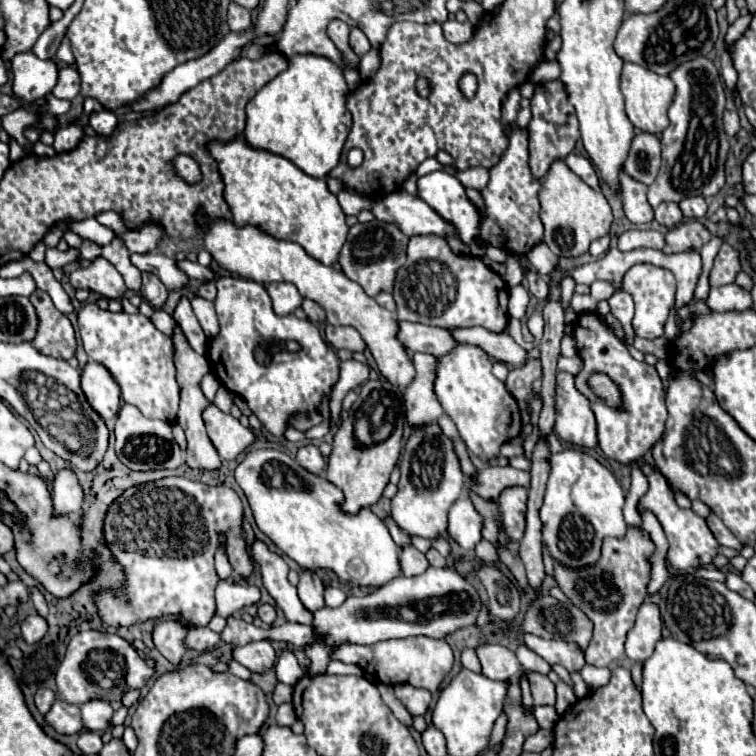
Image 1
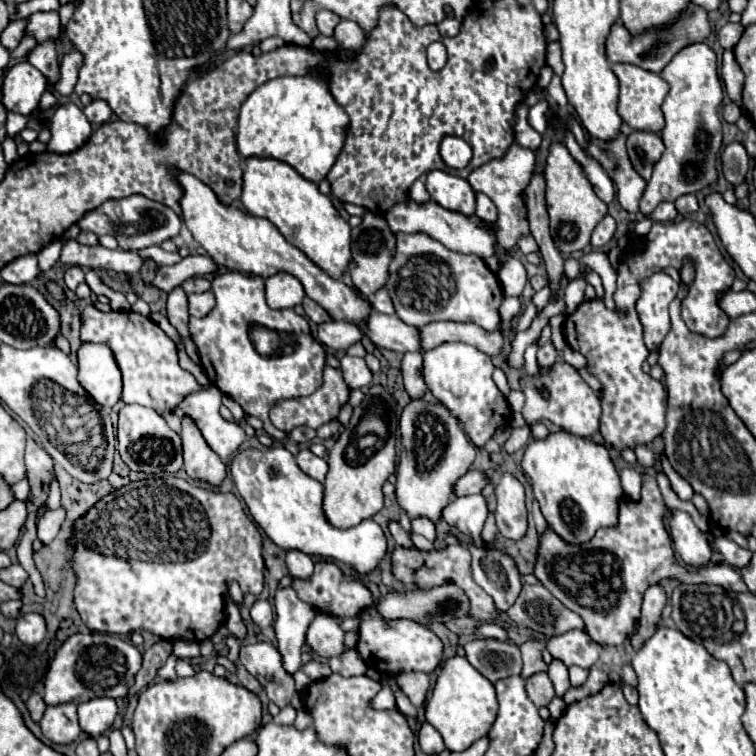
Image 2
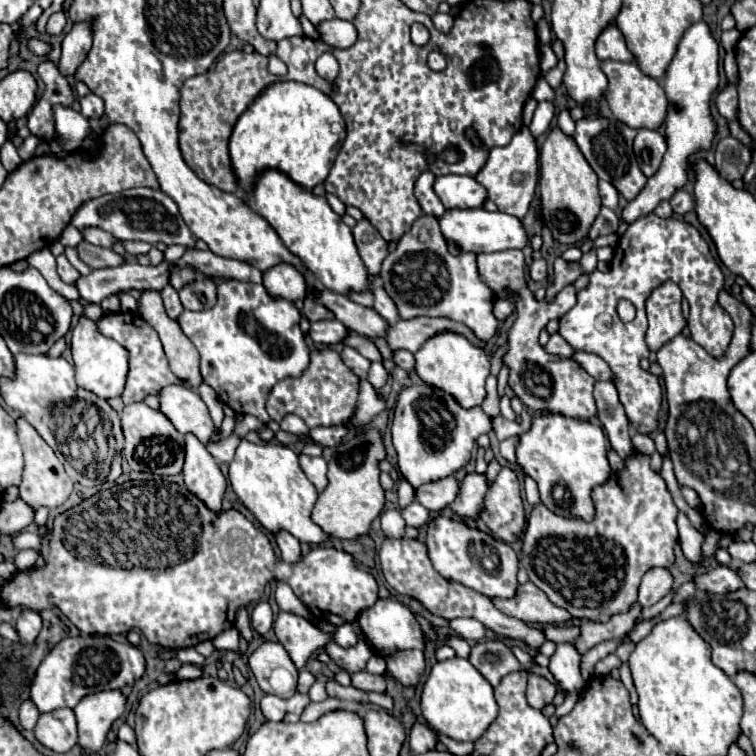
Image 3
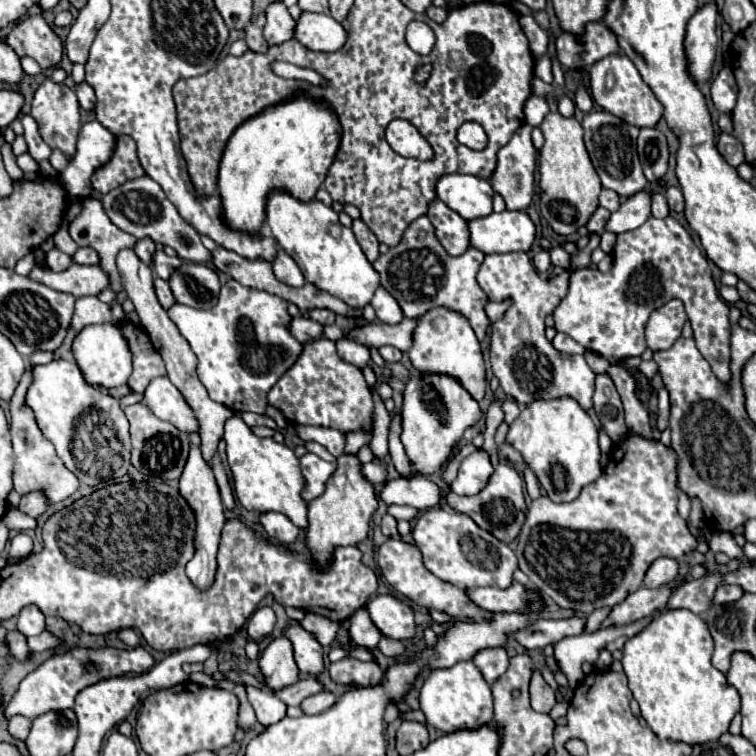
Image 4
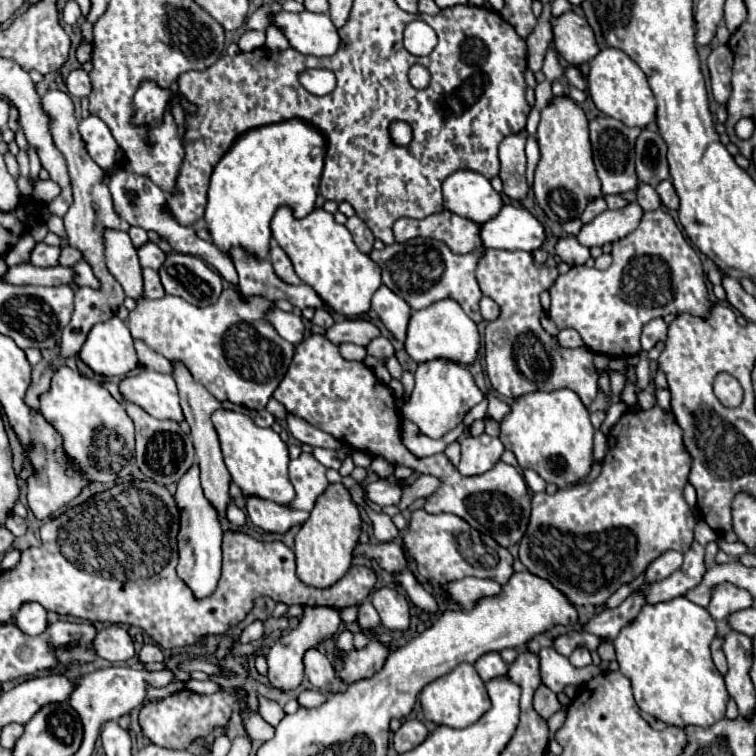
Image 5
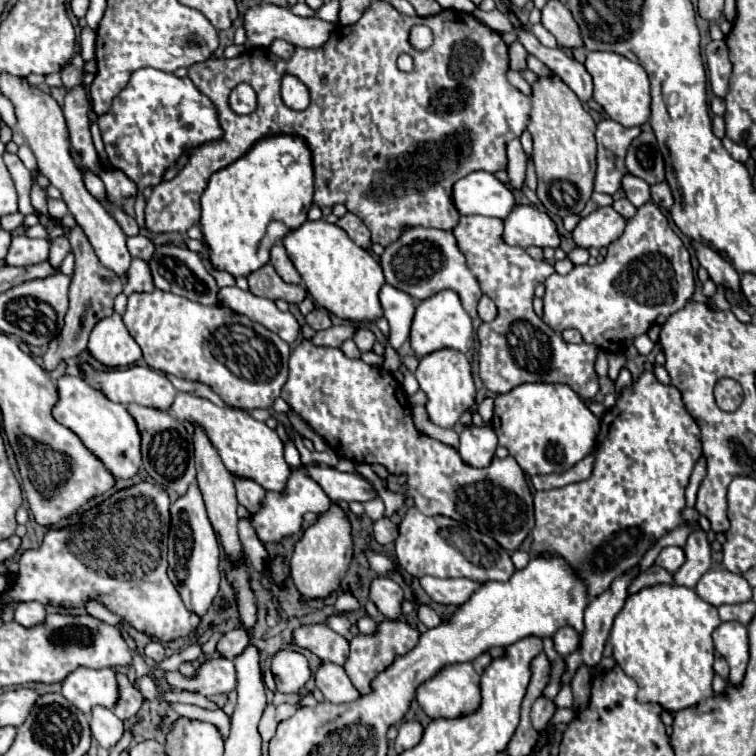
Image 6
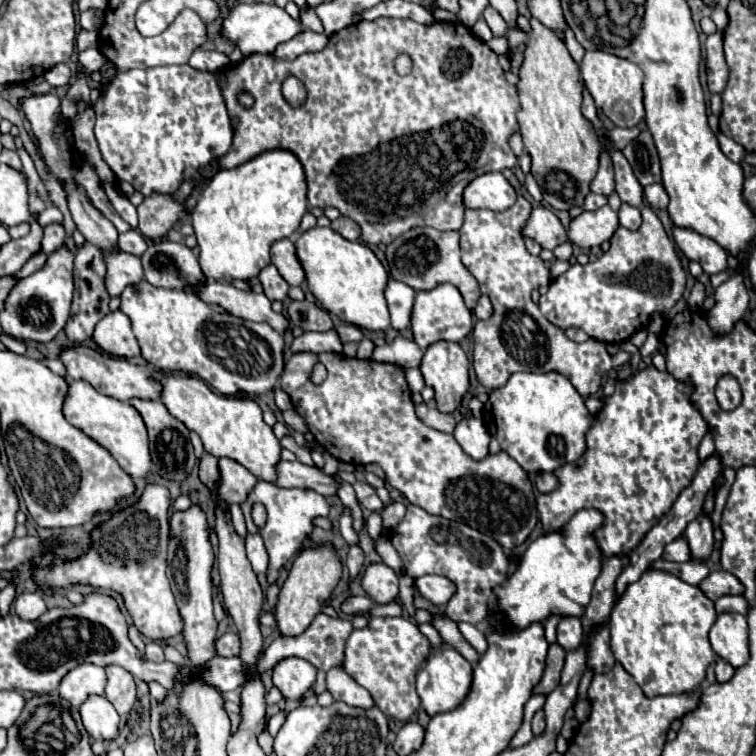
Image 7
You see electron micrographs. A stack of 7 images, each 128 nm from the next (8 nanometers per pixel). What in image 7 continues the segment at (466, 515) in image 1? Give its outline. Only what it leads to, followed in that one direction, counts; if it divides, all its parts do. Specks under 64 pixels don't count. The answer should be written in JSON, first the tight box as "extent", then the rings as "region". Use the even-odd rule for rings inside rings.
{"extent":[454,418,490,460],"region":[[[462,418],[456,424],[454,430],[454,438],[456,442],[462,446],[462,450],[472,456],[474,460],[482,460],[484,456],[488,456],[488,444],[490,444],[490,432],[484,426],[484,420],[480,418]]]}

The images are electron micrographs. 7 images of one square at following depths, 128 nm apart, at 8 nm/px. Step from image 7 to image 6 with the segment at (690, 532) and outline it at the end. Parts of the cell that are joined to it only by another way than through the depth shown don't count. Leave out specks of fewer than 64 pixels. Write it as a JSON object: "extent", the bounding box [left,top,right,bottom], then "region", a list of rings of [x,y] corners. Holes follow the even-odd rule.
{"extent":[672,530,712,588],"region":[[[696,530],[688,536],[688,542],[684,546],[684,554],[686,554],[686,562],[682,564],[682,568],[674,574],[672,584],[676,586],[686,586],[686,588],[696,588],[700,576],[704,572],[710,570],[712,558],[710,558],[710,544],[706,538],[704,530]]]}

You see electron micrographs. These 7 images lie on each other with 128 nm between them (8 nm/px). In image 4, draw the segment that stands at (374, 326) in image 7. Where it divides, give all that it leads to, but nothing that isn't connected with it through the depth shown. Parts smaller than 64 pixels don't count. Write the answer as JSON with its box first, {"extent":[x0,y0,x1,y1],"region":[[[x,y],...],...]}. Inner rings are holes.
{"extent":[266,190,380,308],"region":[[[272,190],[266,200],[266,224],[310,284],[344,300],[352,308],[364,308],[372,300],[374,290],[380,286],[380,276],[364,256],[354,232],[340,224],[338,214],[330,206],[320,200],[304,204],[284,190]]]}

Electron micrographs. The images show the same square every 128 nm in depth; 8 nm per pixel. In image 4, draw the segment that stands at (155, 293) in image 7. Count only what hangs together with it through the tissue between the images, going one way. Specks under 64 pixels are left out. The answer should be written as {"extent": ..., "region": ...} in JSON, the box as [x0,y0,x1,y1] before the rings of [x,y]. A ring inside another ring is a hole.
{"extent":[168,280,302,414],"region":[[[228,280],[222,286],[220,300],[212,310],[174,304],[168,316],[198,356],[198,376],[210,398],[238,414],[264,414],[268,390],[302,354],[302,344],[288,332],[288,324],[292,322],[288,302],[264,290],[246,288],[236,280]]]}

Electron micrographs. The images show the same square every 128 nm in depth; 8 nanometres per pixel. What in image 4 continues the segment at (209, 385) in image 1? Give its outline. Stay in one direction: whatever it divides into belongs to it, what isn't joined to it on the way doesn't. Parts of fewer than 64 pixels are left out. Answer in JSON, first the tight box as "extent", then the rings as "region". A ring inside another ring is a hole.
{"extent":[118,320,166,394],"region":[[[122,320],[118,324],[118,328],[120,328],[124,340],[128,342],[130,352],[132,352],[134,372],[128,378],[128,388],[130,388],[130,392],[142,394],[152,378],[166,374],[164,362],[162,362],[160,354],[156,352],[148,332],[142,326],[132,324],[128,320]]]}

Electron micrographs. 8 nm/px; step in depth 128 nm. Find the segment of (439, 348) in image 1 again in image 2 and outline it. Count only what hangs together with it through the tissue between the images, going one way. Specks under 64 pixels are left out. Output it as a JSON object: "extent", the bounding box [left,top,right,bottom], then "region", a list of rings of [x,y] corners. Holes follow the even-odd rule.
{"extent":[366,312,424,352],"region":[[[372,312],[368,318],[366,336],[378,346],[396,352],[424,352],[420,348],[420,330],[404,324],[398,316]]]}

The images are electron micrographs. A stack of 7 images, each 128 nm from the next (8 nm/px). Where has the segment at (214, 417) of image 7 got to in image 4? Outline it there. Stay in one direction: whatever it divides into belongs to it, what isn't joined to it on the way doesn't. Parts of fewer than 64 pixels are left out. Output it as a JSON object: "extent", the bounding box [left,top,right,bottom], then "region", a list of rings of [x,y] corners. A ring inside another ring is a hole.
{"extent":[224,416,308,530],"region":[[[232,416],[226,420],[224,440],[228,444],[226,446],[228,466],[234,478],[234,494],[238,502],[246,510],[254,510],[258,514],[280,512],[288,516],[298,528],[306,530],[308,528],[308,520],[306,520],[308,502],[302,498],[302,490],[306,482],[304,482],[300,462],[294,456],[294,452],[288,446],[274,442],[272,438],[254,436],[240,416]]]}

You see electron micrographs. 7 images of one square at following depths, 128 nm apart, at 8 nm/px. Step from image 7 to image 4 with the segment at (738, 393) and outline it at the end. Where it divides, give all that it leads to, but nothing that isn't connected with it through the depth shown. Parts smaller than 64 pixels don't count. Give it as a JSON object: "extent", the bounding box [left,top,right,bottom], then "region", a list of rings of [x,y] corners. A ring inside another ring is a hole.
{"extent":[554,216,730,380],"region":[[[650,216],[640,228],[622,232],[616,240],[616,246],[612,250],[612,268],[610,272],[600,272],[592,268],[576,270],[570,278],[570,288],[566,298],[560,302],[560,306],[554,312],[556,320],[556,332],[568,334],[572,340],[582,344],[586,350],[592,350],[600,356],[604,356],[610,364],[622,364],[628,358],[642,356],[646,350],[644,340],[644,328],[648,322],[648,316],[652,310],[666,304],[670,298],[680,298],[686,306],[686,314],[690,318],[694,338],[702,340],[702,346],[698,346],[700,354],[710,362],[712,372],[722,380],[730,380],[730,322],[728,322],[728,304],[722,300],[722,296],[716,290],[712,270],[708,260],[702,256],[700,248],[694,244],[688,230],[674,220],[672,216],[658,220]]]}

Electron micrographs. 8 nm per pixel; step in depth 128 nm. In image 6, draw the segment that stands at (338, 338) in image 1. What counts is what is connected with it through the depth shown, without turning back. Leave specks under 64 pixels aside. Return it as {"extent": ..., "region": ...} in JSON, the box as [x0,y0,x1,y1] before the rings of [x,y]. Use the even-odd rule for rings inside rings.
{"extent":[218,286,300,344],"region":[[[238,286],[220,288],[218,292],[220,304],[232,308],[236,314],[244,314],[254,322],[264,324],[268,330],[276,332],[282,340],[292,344],[300,334],[300,324],[290,312],[282,312],[268,298],[254,296],[248,290],[240,290]]]}

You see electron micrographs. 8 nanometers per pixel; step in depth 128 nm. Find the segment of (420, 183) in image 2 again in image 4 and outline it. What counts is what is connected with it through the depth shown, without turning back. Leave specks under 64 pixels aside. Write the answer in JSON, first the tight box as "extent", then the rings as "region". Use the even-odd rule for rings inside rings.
{"extent":[426,200,470,256],"region":[[[432,200],[426,216],[432,220],[436,228],[436,236],[450,256],[460,256],[468,250],[470,246],[468,224],[460,214],[450,210],[444,202]]]}

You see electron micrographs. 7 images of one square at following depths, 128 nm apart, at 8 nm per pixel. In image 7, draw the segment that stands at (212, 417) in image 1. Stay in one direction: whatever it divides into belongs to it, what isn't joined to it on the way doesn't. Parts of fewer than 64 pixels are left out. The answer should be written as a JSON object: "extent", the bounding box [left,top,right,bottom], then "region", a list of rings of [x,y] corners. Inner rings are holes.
{"extent":[60,346,162,402],"region":[[[72,346],[62,352],[60,360],[64,362],[68,376],[74,380],[86,380],[104,396],[112,396],[116,400],[128,402],[130,398],[140,398],[140,400],[158,400],[162,394],[162,384],[150,374],[148,368],[142,368],[140,364],[128,362],[126,358],[114,358],[110,354],[86,348],[86,346]]]}

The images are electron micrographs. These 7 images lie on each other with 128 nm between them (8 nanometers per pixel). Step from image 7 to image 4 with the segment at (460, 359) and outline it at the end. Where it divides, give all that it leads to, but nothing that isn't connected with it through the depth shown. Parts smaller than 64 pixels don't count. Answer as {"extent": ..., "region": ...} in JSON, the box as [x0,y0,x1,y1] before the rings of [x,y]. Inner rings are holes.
{"extent":[400,374,482,476],"region":[[[430,374],[430,376],[410,378],[404,390],[400,416],[402,416],[400,440],[404,444],[410,466],[420,476],[428,476],[442,470],[442,466],[454,456],[464,436],[464,430],[476,426],[482,418],[482,412],[478,402],[454,378]]]}

